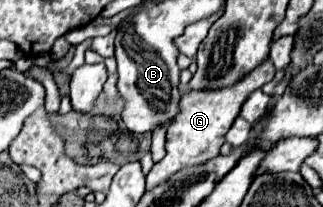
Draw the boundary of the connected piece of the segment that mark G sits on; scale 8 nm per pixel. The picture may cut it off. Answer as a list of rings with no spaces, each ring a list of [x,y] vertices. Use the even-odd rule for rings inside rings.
[[[270,60],[260,64],[254,72],[250,72],[246,78],[242,78],[238,84],[222,88],[222,90],[194,90],[184,94],[179,102],[179,113],[167,126],[166,156],[152,166],[152,170],[146,176],[146,190],[152,190],[154,186],[166,182],[166,178],[174,176],[178,170],[186,166],[198,166],[202,162],[208,162],[210,158],[216,158],[220,154],[220,146],[224,144],[224,136],[230,130],[232,122],[238,118],[242,102],[256,90],[262,88],[266,82],[274,78],[276,68]]]

